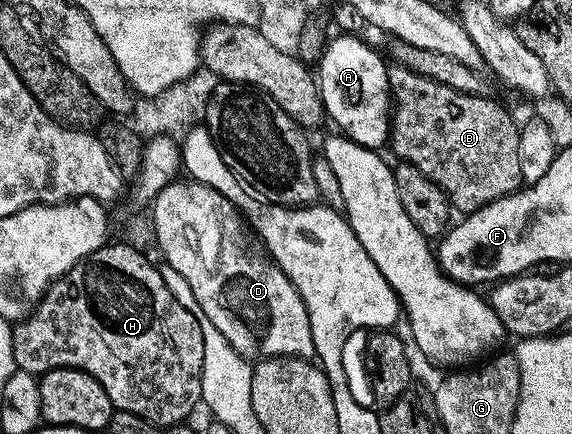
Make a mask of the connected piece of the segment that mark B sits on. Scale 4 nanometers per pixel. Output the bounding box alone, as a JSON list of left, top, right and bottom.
[389,66,524,214]

